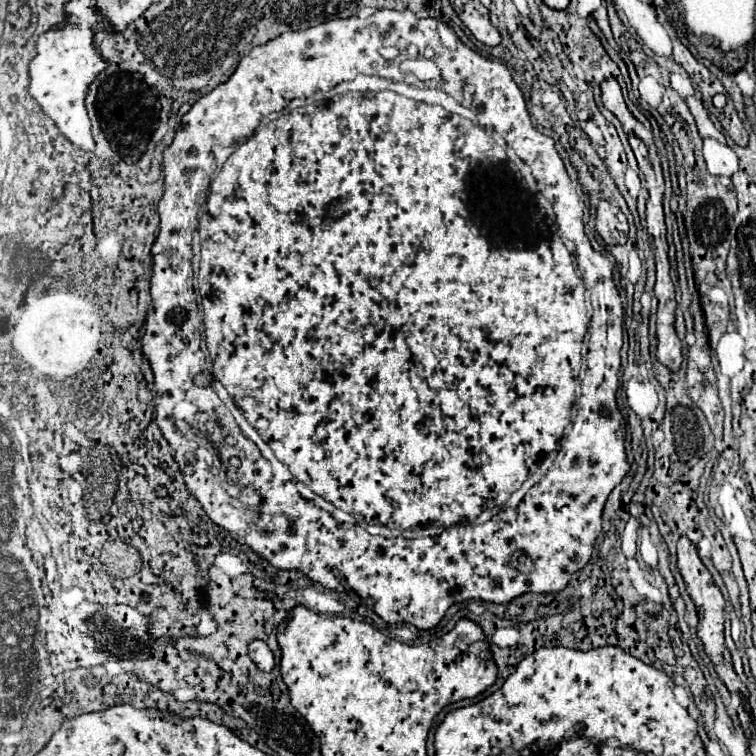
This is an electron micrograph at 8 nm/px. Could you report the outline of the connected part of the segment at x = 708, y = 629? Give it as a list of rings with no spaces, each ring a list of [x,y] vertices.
[[[680,537],[680,541],[678,541],[678,569],[680,569],[682,577],[684,577],[684,583],[686,583],[686,589],[688,589],[690,597],[692,597],[696,609],[698,609],[698,617],[700,617],[700,621],[698,621],[698,637],[702,639],[704,651],[712,659],[718,677],[726,683],[728,691],[748,693],[746,685],[734,673],[734,667],[728,661],[728,649],[724,645],[724,597],[722,597],[722,593],[716,587],[710,571],[706,569],[706,565],[698,557],[698,551],[696,551],[696,547],[692,545],[692,541],[688,537]]]

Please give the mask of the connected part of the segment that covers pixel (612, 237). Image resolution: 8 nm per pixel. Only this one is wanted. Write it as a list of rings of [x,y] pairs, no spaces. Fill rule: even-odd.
[[[600,201],[600,205],[598,205],[596,229],[608,245],[622,245],[628,239],[626,215],[608,201]]]

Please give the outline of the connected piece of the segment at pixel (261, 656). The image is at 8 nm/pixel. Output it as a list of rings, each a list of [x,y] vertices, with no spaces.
[[[252,641],[252,643],[248,645],[248,655],[250,655],[250,659],[252,659],[262,671],[274,669],[272,651],[268,649],[268,645],[266,645],[264,641]]]

